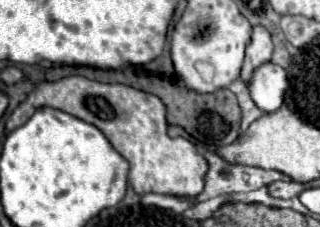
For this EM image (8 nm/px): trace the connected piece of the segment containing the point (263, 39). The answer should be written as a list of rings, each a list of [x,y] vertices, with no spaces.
[[[260,24],[252,26],[252,38],[250,38],[250,44],[246,46],[246,60],[242,66],[242,80],[248,82],[252,70],[258,68],[260,64],[268,62],[270,56],[272,56],[270,32],[266,28],[262,28]]]

